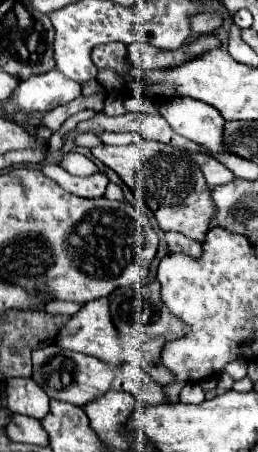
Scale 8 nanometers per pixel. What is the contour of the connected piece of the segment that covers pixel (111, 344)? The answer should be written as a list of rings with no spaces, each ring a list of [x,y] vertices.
[[[99,298],[93,302],[87,302],[69,322],[67,326],[63,326],[63,330],[57,336],[57,344],[65,350],[73,350],[73,352],[83,352],[89,356],[95,356],[107,364],[119,366],[125,364],[125,356],[121,350],[121,342],[117,338],[117,328],[113,326],[111,314],[109,314],[109,300],[107,298]]]

